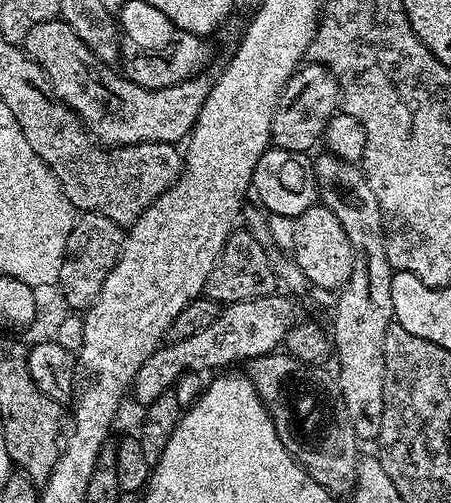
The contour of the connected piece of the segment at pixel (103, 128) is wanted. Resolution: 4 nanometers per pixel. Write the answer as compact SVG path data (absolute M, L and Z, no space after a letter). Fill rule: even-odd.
M54 20L52 22L34 22L28 27L25 34L23 49L31 60L35 60L43 68L43 72L49 77L49 83L53 86L53 92L65 105L70 106L80 118L82 126L102 147L135 146L139 142L172 142L174 144L188 139L193 125L197 123L199 112L209 95L210 79L205 76L189 78L185 82L175 84L171 88L159 88L148 90L139 84L130 82L128 78L117 74L106 63L100 62L75 36L75 32L65 22Z

